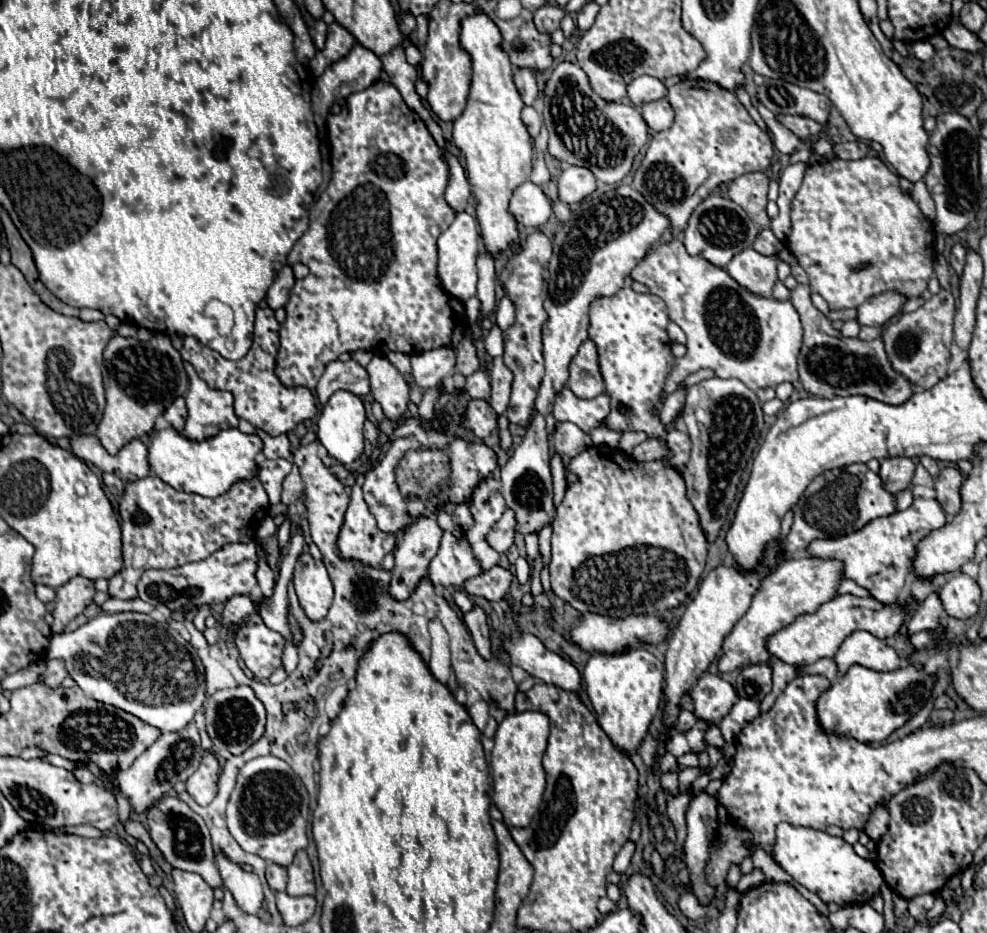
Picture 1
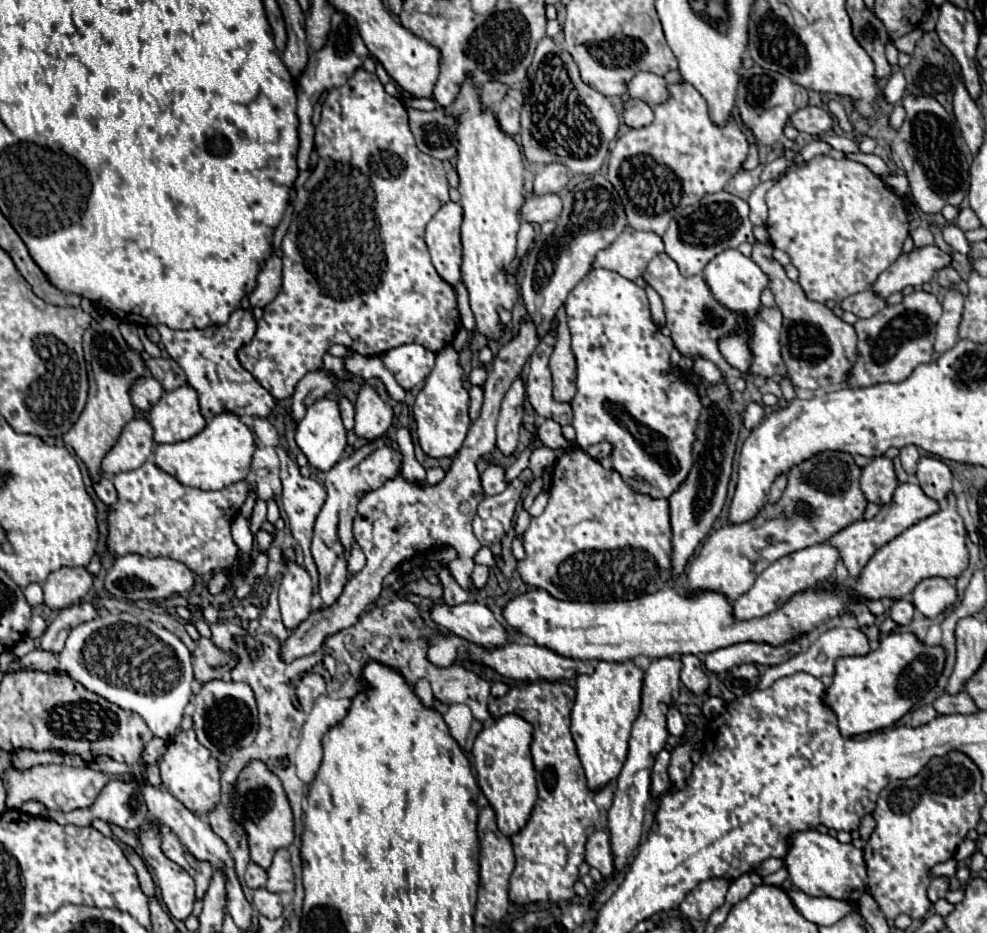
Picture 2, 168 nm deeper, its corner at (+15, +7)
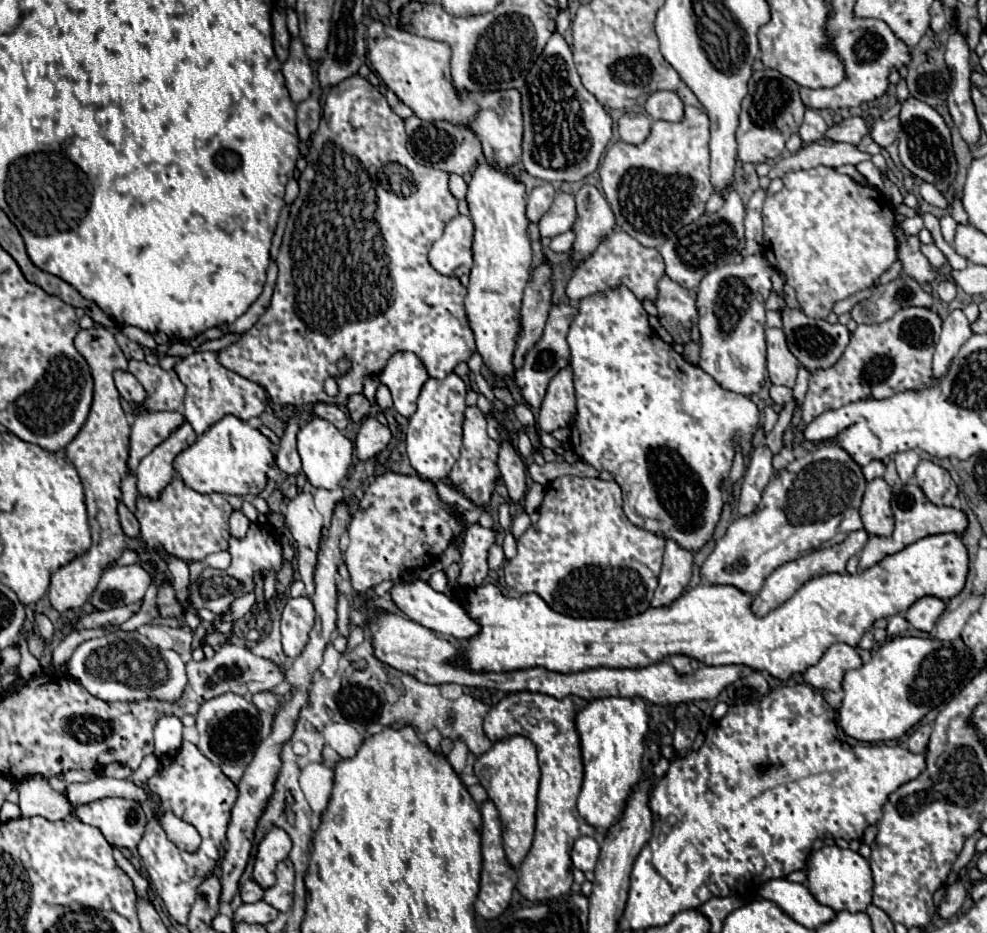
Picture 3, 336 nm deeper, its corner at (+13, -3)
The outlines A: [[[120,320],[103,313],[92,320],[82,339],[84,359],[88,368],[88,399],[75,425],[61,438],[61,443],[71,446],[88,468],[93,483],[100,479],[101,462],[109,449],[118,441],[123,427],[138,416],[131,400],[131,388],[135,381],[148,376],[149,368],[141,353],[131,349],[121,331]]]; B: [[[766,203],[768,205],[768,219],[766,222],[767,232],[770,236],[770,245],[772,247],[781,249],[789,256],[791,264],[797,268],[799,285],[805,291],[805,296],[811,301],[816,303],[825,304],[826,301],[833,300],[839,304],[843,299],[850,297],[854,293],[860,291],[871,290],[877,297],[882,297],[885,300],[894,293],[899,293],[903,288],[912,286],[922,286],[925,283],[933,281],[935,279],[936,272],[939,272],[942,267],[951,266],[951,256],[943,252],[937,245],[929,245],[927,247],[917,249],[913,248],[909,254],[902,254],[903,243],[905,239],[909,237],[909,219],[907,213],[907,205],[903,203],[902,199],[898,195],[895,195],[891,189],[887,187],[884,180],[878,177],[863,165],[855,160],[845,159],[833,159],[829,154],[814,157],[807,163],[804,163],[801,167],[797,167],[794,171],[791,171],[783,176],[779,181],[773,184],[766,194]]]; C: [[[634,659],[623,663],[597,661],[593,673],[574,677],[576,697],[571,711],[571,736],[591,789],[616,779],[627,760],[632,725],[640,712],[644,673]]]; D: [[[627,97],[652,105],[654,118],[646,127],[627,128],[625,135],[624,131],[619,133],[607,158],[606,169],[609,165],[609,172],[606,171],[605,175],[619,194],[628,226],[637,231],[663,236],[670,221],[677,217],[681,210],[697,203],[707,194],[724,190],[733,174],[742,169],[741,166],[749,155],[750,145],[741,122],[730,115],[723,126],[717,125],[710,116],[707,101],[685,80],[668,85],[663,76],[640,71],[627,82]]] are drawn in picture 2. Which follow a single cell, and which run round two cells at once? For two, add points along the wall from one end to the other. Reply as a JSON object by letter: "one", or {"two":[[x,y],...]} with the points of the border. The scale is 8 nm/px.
{"A":"one","B":{"two":[[902,254],[876,278],[869,286],[870,289]]},"C":"one","D":{"two":[[667,83],[667,97],[652,106]]}}

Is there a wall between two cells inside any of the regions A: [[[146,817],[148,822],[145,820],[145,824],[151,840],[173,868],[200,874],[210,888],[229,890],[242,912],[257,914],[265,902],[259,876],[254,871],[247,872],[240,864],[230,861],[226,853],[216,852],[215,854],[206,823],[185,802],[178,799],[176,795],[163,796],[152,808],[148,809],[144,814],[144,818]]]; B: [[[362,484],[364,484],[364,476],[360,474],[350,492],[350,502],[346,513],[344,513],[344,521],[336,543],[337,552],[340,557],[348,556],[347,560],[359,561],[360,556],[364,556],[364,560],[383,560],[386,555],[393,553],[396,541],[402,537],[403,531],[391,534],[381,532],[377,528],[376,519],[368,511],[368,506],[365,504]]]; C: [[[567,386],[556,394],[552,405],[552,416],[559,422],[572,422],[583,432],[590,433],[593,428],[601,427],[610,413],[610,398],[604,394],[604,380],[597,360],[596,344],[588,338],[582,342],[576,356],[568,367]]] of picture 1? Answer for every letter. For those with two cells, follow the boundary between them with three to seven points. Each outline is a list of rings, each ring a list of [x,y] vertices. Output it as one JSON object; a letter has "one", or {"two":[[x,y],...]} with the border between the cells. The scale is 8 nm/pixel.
{"A":{"two":[[215,854],[213,856],[214,863],[223,887]]},"B":"one","C":{"two":[[566,387],[581,399],[589,399],[602,393]]}}

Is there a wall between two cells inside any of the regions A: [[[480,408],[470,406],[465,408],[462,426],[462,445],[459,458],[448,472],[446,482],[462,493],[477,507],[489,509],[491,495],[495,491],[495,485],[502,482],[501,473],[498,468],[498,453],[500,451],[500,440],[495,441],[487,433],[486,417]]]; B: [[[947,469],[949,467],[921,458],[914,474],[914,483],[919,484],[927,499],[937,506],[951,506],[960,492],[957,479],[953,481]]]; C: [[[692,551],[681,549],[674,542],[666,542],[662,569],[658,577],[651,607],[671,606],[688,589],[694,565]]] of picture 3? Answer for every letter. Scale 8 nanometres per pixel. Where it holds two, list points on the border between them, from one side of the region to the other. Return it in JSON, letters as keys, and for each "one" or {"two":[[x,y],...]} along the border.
{"A":"one","B":"one","C":"one"}

